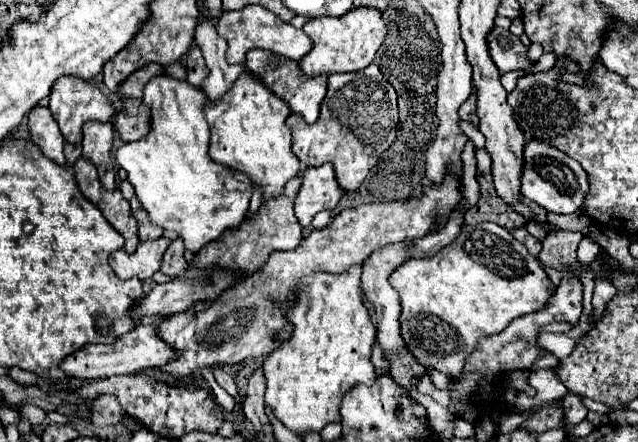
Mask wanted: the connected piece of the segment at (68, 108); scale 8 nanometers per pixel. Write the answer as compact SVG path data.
M59 78L51 90L49 110L55 122L61 128L61 134L67 144L81 144L81 126L89 120L109 122L115 114L115 106L101 94L101 90L89 82L79 82L79 78Z

